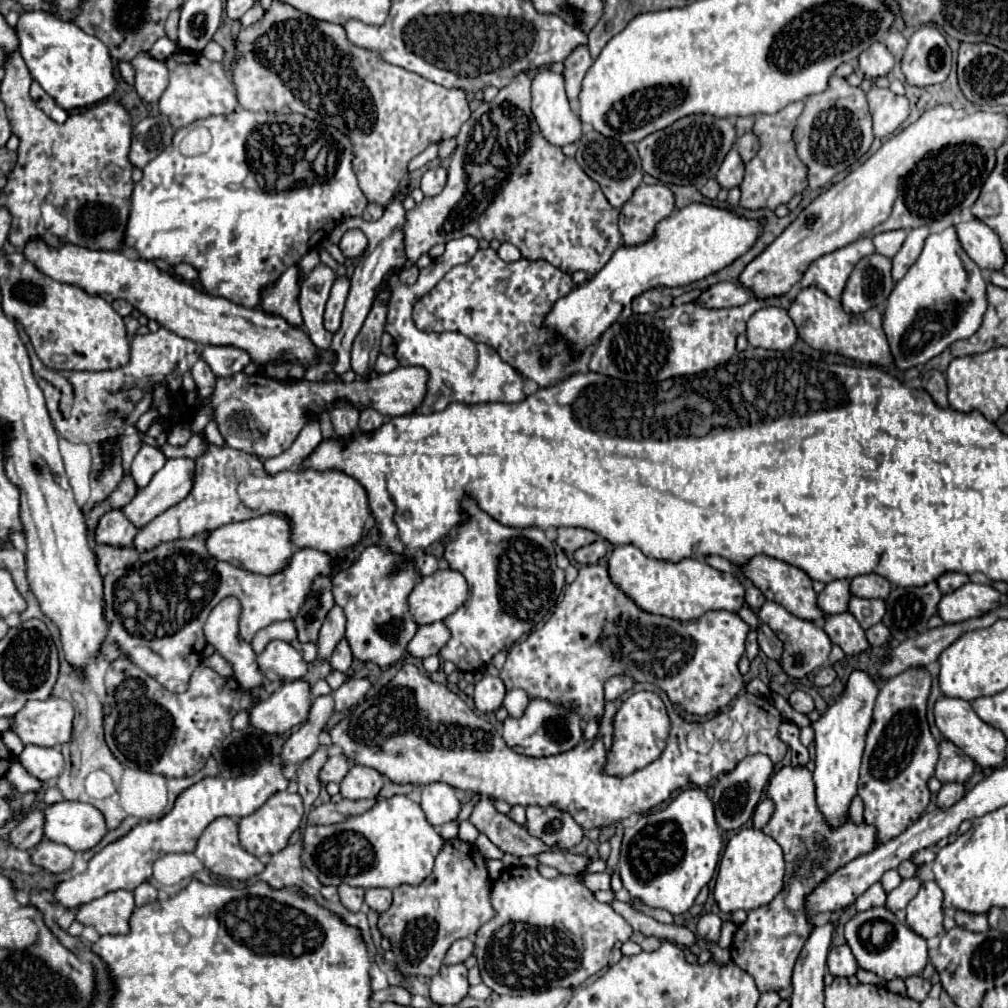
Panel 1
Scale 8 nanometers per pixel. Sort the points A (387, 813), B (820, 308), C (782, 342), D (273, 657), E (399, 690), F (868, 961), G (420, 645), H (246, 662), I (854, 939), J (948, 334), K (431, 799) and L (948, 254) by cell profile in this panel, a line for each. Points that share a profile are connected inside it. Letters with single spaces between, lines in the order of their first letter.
A
B
C
D
E
F I
G
H
J L
K

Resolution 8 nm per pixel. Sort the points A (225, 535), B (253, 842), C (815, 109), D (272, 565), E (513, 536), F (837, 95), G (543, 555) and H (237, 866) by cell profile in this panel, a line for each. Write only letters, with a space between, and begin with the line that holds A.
A D
B
C F
E G
H

